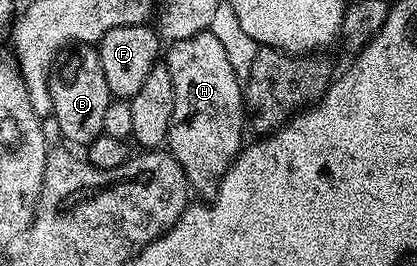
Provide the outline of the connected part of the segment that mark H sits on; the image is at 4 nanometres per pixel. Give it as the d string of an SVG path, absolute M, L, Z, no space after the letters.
M208 30L198 32L193 38L174 41L166 49L165 63L173 78L173 122L169 126L166 147L177 158L181 170L187 175L187 183L199 192L214 193L219 180L229 170L229 166L239 157L244 147L243 128L245 132L245 105L243 103L244 85L233 74L233 65L225 55L221 42L213 38Z

